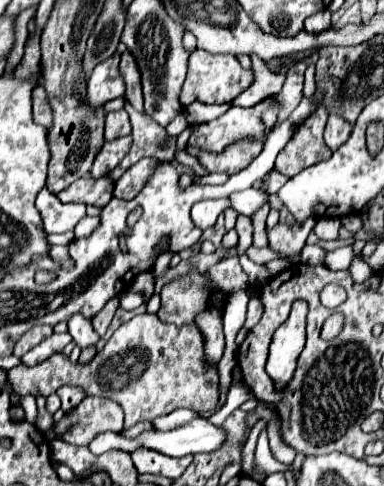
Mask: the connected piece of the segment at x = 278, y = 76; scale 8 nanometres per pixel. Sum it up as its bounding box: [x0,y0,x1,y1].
[232,57,286,107]

